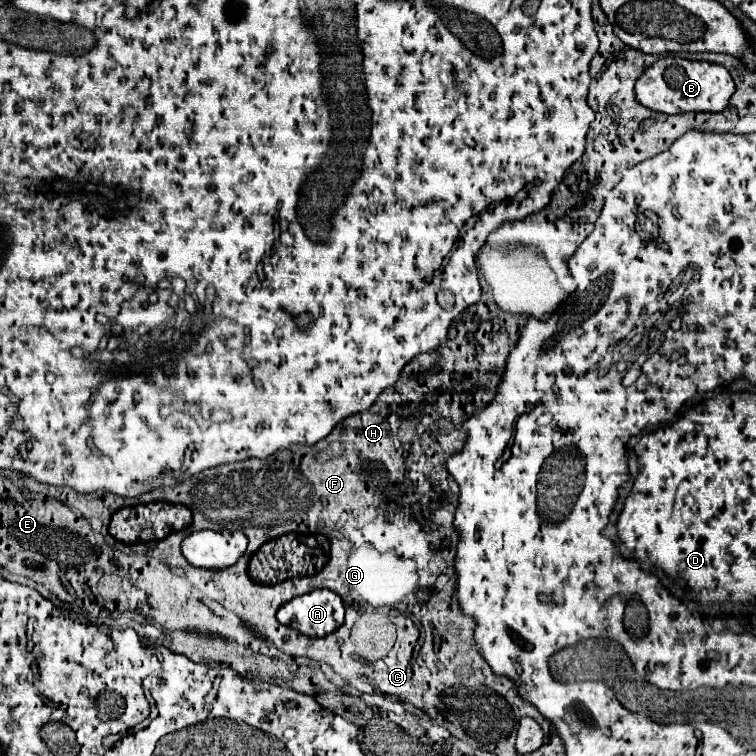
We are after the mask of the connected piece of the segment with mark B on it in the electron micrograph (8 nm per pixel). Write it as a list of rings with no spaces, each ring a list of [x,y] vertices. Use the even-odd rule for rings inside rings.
[[[660,58],[636,82],[636,100],[656,112],[722,112],[734,94],[734,80],[730,72],[712,62],[692,62],[684,58]]]

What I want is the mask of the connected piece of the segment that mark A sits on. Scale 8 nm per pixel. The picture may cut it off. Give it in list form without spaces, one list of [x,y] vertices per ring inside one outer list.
[[[314,590],[286,602],[278,610],[278,622],[292,624],[304,636],[328,636],[344,624],[344,602],[332,590]]]

